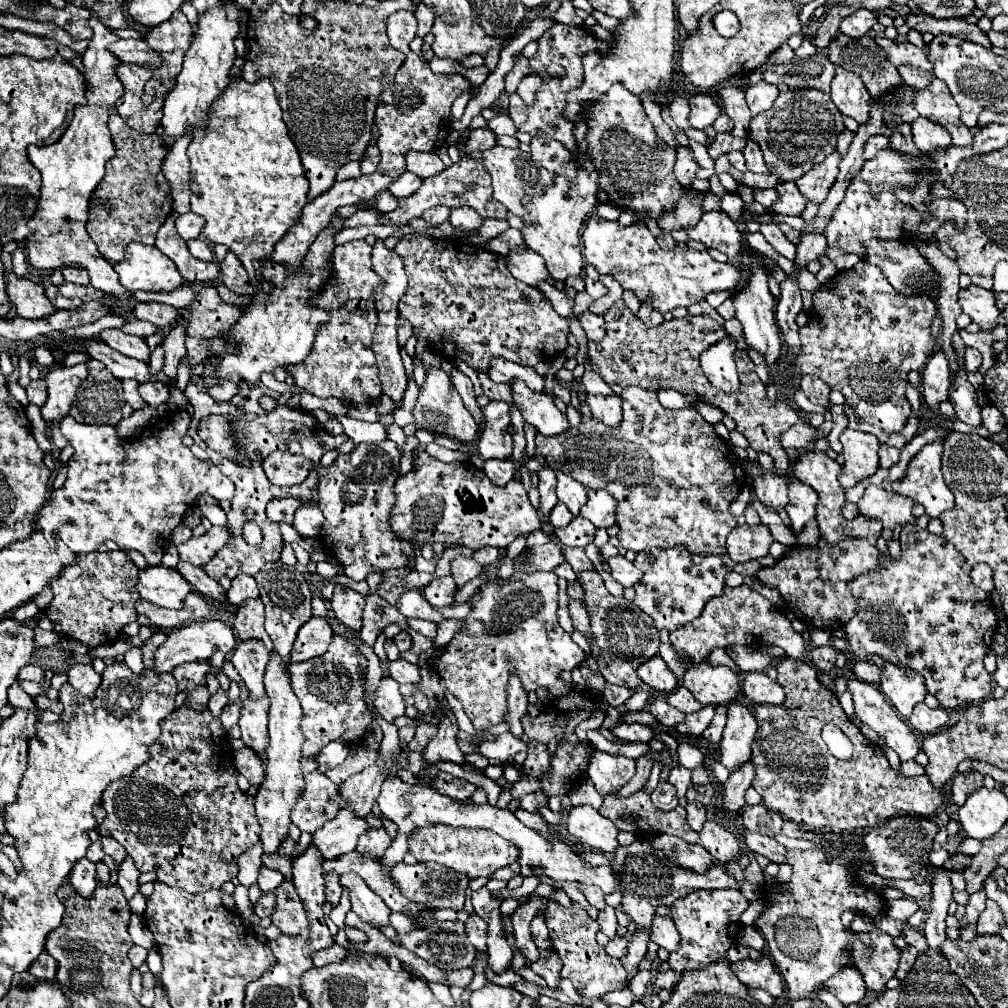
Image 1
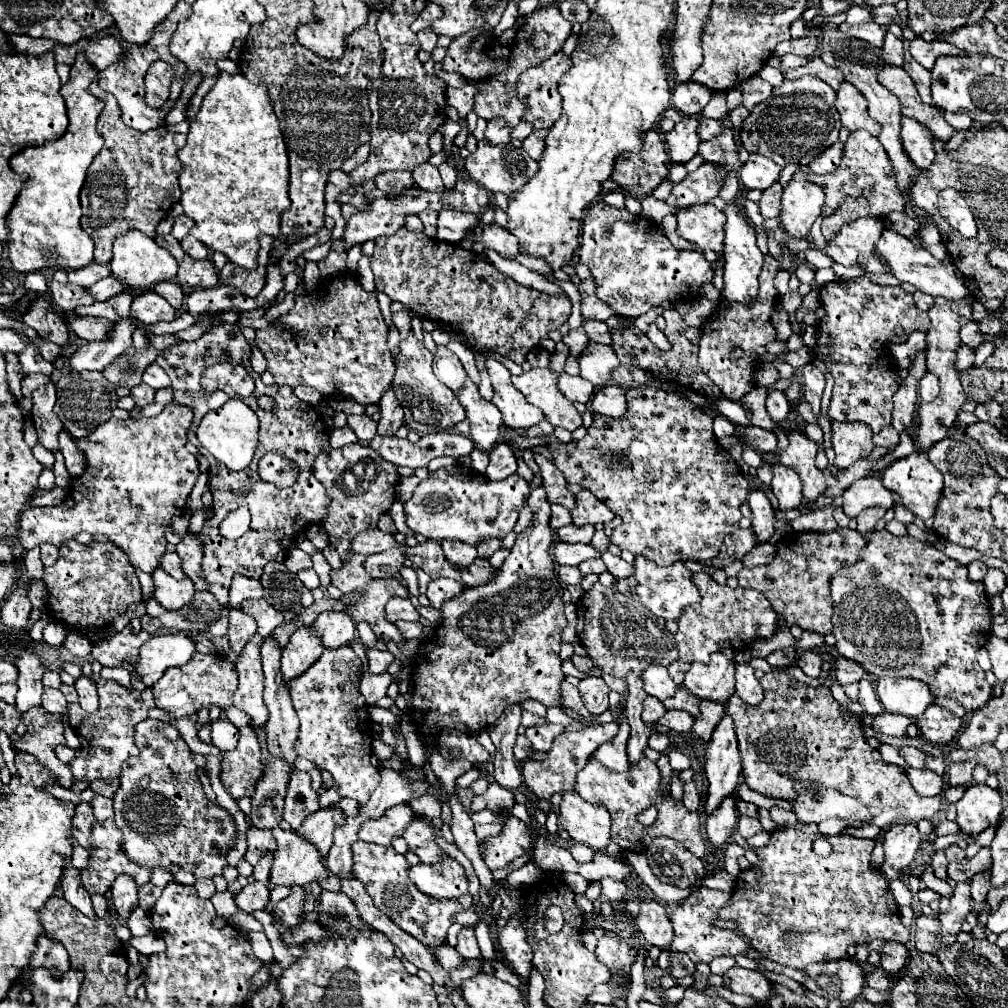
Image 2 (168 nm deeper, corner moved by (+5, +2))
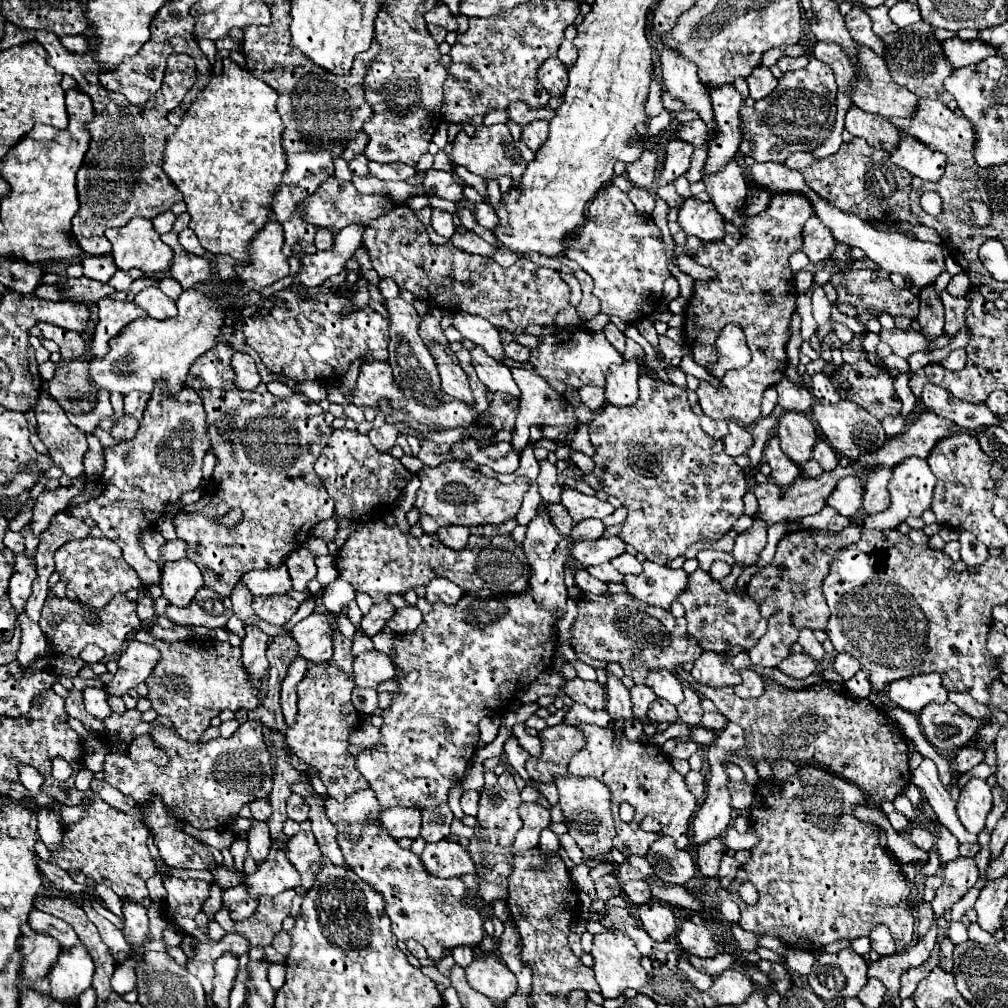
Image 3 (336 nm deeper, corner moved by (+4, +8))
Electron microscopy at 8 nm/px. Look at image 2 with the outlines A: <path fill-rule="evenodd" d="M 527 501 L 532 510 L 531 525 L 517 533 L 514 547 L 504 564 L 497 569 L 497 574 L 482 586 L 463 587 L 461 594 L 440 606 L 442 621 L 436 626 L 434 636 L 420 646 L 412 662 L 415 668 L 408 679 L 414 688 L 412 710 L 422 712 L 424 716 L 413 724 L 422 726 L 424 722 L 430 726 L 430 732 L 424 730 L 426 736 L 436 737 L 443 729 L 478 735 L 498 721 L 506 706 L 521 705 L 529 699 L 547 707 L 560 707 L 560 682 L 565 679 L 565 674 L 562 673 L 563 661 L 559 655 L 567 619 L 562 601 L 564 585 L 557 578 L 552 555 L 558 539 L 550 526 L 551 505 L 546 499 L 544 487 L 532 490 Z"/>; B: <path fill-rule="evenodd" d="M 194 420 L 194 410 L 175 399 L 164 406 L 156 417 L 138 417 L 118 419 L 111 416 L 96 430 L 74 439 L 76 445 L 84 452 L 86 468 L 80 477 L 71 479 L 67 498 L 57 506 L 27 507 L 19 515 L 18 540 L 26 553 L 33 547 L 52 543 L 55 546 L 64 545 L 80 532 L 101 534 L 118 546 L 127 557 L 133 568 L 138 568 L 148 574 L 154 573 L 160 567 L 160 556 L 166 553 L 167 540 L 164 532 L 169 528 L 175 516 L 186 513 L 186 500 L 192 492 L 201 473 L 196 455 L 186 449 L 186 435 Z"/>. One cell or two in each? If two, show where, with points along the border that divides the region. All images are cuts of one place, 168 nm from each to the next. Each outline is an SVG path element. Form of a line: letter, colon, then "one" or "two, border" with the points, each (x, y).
A: one
B: one

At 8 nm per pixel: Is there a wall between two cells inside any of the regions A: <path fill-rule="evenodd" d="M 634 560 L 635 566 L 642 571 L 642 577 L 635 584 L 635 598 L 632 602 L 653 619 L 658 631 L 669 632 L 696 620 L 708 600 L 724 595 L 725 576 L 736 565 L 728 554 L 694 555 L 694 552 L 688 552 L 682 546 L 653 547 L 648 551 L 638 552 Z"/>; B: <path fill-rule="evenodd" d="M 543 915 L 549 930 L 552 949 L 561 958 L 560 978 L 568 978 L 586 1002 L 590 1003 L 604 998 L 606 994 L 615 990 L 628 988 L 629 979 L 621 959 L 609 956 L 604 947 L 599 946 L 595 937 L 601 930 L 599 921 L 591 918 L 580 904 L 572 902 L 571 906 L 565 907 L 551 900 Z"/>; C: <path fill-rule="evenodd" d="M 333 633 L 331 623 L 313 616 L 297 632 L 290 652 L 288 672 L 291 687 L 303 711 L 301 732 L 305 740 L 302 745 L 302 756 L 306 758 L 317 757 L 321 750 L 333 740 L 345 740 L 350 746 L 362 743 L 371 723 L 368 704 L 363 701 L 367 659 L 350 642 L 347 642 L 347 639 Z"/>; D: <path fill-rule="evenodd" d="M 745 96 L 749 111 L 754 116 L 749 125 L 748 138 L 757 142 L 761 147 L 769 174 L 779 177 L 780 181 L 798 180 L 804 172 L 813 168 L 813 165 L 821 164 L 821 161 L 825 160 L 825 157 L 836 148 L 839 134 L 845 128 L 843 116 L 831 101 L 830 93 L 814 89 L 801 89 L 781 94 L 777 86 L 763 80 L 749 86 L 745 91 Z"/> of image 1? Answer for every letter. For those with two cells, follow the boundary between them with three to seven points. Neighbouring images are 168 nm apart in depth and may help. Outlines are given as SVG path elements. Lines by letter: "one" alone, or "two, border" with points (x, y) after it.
A: one
B: one
C: two, border (333, 634), (327, 649), (322, 653), (303, 661), (293, 661), (290, 663)
D: two, border (780, 93), (775, 98), (771, 107), (761, 111), (754, 117)

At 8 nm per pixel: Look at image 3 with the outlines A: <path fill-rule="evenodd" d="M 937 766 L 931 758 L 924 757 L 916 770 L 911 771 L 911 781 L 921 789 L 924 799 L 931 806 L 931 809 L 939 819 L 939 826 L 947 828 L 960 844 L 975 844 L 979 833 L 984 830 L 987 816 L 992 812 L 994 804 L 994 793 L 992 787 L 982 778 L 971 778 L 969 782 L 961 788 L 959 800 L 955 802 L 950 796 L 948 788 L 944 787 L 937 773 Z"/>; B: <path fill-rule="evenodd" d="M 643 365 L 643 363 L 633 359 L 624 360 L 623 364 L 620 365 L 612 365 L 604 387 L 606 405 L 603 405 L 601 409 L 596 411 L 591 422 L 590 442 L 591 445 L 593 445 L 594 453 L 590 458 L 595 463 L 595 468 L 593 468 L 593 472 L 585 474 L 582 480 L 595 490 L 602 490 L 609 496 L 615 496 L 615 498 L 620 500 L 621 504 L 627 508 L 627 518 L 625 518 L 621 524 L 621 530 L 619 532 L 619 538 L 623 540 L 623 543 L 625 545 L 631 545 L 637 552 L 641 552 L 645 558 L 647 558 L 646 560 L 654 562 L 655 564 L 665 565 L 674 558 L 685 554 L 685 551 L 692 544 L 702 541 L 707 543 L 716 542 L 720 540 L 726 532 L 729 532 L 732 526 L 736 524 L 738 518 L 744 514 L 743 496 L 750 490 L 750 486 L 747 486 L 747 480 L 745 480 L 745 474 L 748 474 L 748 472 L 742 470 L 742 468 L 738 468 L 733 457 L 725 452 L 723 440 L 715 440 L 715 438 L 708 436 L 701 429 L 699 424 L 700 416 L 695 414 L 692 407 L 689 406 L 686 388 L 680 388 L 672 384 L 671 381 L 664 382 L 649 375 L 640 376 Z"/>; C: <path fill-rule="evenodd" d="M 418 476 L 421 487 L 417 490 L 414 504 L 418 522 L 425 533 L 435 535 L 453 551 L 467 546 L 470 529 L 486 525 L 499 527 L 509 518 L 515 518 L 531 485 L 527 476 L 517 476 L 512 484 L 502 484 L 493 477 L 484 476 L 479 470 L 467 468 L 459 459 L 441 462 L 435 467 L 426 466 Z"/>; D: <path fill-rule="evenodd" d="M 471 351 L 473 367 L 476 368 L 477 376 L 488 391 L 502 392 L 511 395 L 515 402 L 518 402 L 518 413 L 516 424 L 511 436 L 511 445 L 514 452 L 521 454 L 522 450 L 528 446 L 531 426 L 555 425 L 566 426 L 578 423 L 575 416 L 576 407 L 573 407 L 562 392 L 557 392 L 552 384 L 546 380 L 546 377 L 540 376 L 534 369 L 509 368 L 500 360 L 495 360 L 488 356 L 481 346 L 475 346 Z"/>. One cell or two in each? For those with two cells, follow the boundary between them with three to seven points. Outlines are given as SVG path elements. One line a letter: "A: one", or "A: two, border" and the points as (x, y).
A: two, border (956, 802), (955, 813), (960, 823), (967, 831), (977, 835)
B: two, border (640, 376), (637, 379), (636, 400), (631, 405), (618, 406), (606, 404)
C: two, border (469, 529), (464, 525), (453, 524), (442, 526), (433, 534)
D: two, border (510, 369), (509, 374), (520, 392), (518, 402)

